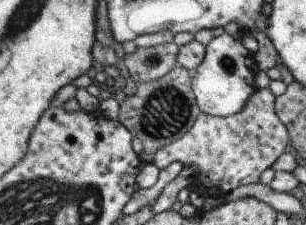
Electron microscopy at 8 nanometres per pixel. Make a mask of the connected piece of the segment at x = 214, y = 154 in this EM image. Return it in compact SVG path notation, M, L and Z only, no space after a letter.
M256 88L243 110L233 116L221 118L200 112L193 126L181 138L157 150L152 164L159 171L173 162L193 166L197 174L193 176L192 186L202 196L223 196L237 186L259 182L259 174L285 152L289 142L285 126L275 116L274 100L268 88Z

